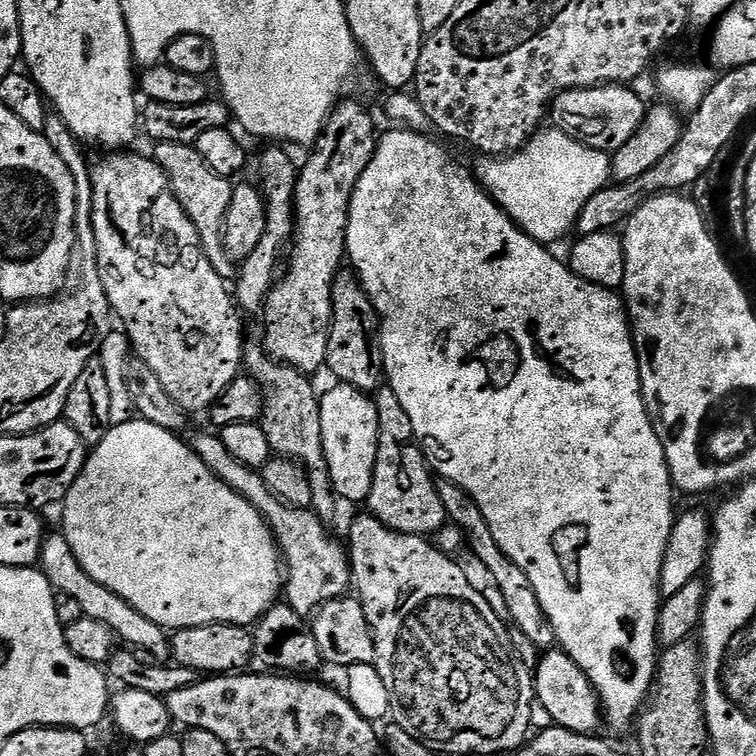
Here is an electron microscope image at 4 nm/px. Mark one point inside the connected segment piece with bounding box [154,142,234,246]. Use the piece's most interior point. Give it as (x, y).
(206, 195)

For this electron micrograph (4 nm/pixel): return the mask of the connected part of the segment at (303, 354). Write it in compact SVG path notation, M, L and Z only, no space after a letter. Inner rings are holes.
M341 99L332 110L326 126L316 143L311 145L308 161L299 169L296 177L296 234L290 245L286 271L272 285L267 300L262 305L264 316L264 340L262 347L274 360L289 364L299 372L313 374L328 363L328 339L332 329L332 283L342 270L340 263L346 260L346 226L350 214L350 200L362 170L370 162L376 149L378 131L372 116L356 100Z

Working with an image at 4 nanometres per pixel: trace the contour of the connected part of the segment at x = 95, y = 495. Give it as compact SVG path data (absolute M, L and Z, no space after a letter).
M133 418L125 424L109 428L106 438L102 438L102 442L89 451L88 461L84 463L84 468L78 474L74 486L70 486L70 490L64 496L63 508L62 534L70 542L70 550L78 558L82 570L86 570L86 574L90 574L94 582L102 582L106 590L114 590L118 598L126 598L126 602L130 602L130 606L134 606L138 614L146 614L150 622L161 625L165 629L179 630L207 624L252 626L281 599L286 572L282 567L280 547L276 545L276 537L272 535L270 525L258 510L254 510L254 506L250 506L250 502L246 502L246 498L242 498L222 478L213 474L210 466L206 466L206 462L202 462L202 458L194 454L187 439L170 430L162 430L162 426L154 426L154 422Z

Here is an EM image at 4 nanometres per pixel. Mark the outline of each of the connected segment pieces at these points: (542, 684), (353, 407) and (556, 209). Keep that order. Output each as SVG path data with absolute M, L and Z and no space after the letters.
M548 650L540 657L540 665L534 668L534 683L536 685L536 700L544 707L551 723L557 728L574 730L578 734L592 734L602 724L602 709L600 698L594 686L586 678L586 674L562 650Z
M333 383L328 393L320 396L320 417L322 418L322 446L326 466L330 474L332 488L341 501L349 500L352 504L363 505L370 494L370 486L374 486L374 466L378 462L378 410L376 401L367 392L350 384Z
M541 130L528 141L524 147L519 148L518 151L513 152L507 156L493 156L491 158L481 159L481 164L474 168L474 175L480 184L483 185L485 189L496 199L496 204L500 209L507 214L507 216L516 223L516 225L529 236L534 238L539 244L545 246L552 246L555 240L560 240L569 231L570 233L575 229L576 222L579 220L580 216L584 213L584 208L590 202L590 198L594 198L594 194L598 194L606 185L609 183L612 174L612 161L610 159L609 153L607 151L599 152L594 150L590 146L585 144L579 144L574 138L570 138L565 132L559 130L551 130L552 132L547 132L547 130Z

